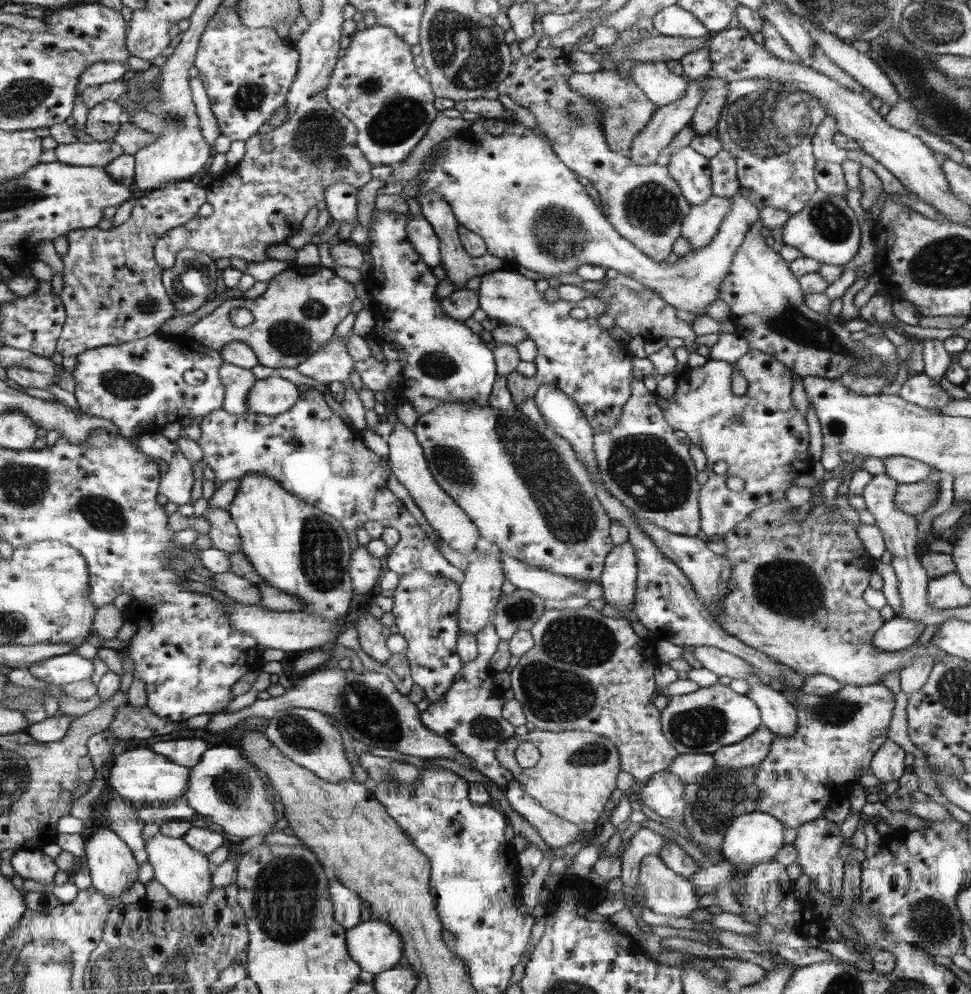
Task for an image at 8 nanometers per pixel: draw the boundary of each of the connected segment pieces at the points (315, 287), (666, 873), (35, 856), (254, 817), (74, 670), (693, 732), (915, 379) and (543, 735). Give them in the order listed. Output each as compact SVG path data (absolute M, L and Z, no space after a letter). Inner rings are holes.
M295 264L269 280L265 293L256 299L244 299L244 296L227 298L212 313L189 328L186 334L214 350L222 349L228 342L242 341L252 348L260 365L273 369L294 368L333 338L336 326L350 314L354 300L354 284L336 275L334 269L322 264ZM233 308L250 310L253 322L243 328L231 323L228 316Z
M645 856L640 868L637 878L643 890L640 903L652 912L680 917L701 908L695 886L670 870L659 856Z
M26 849L15 851L13 864L16 874L23 879L35 880L36 882L41 882L43 884L53 884L54 874L56 874L57 871L56 864L54 864L54 860L47 854L36 851L29 853L29 850Z
M214 746L212 750L208 750L208 754L204 753L199 764L190 767L190 770L189 786L184 794L185 801L198 814L210 818L212 822L221 826L226 834L236 836L243 842L253 836L268 835L276 826L276 810L274 810L274 804L270 800L270 794L266 790L266 780L264 780L267 774L263 770L254 768L240 754L238 748Z
M77 652L53 656L24 667L27 667L37 679L58 685L91 680L95 671L93 660L83 658Z
M716 683L692 694L669 697L668 706L661 710L660 722L668 742L680 753L712 755L723 746L743 741L762 727L762 711L758 704L724 684Z
M918 373L904 382L898 395L908 402L926 408L943 408L953 401L952 396L927 374Z
M535 728L527 734L507 738L498 748L498 759L504 767L511 770L518 782L523 783L524 790L532 795L540 806L572 824L586 824L596 822L602 816L606 800L616 790L616 776L620 774L621 765L621 754L616 747L615 743L604 735L585 730L547 731ZM521 742L532 742L541 752L541 757L534 767L522 768L518 765L514 751Z

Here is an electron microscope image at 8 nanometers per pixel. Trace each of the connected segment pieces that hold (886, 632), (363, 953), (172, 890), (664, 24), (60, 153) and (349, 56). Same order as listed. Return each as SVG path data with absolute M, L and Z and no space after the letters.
M895 616L884 624L883 630L876 632L873 645L881 651L899 651L908 649L924 632L924 624Z
M369 918L347 929L348 954L372 974L383 973L404 961L403 939L383 920Z
M160 832L145 844L147 861L153 866L154 879L174 898L188 904L199 904L209 896L214 884L212 883L213 866L208 855L202 854L195 847L188 846L183 838L166 837Z
M677 4L658 11L652 18L658 33L669 37L700 38L711 32L691 12Z
M74 142L60 144L54 152L56 161L68 166L105 167L112 160L124 155L120 144L112 142Z
M375 24L352 35L345 56L332 71L327 102L358 129L358 146L372 166L402 164L434 122L435 92L416 72L410 43L387 26Z

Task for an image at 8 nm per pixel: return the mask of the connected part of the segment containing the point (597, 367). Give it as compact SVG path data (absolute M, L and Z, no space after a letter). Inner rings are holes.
M506 267L481 277L477 290L479 307L486 312L487 319L498 318L504 325L522 328L527 338L536 343L538 356L534 358L534 364L537 371L532 377L536 386L551 384L575 400L595 432L613 428L631 398L634 357L626 350L626 341L620 341L618 346L618 342L612 340L610 330L598 324L607 304L601 298L592 297L580 302L562 299L546 302L544 292L537 289L537 281ZM577 306L587 311L586 319L574 319L570 315L570 310Z

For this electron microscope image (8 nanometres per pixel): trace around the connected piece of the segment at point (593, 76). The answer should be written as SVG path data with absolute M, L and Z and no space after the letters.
M600 70L590 74L574 72L568 76L568 87L582 97L590 97L602 109L602 126L608 149L612 152L628 157L632 148L632 141L640 135L640 130L650 123L652 115L656 114L656 104L652 104L644 92L630 78L612 70Z

